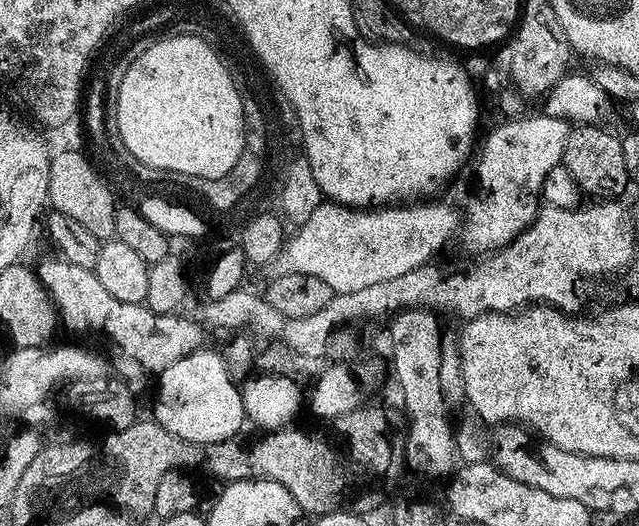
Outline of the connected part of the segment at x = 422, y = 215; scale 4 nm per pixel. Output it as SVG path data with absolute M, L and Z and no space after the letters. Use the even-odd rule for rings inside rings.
M420 201L417 203L408 203L405 205L389 205L379 207L355 207L341 205L338 202L332 202L325 206L323 209L318 209L313 212L308 218L307 224L297 232L297 235L292 236L283 244L281 252L275 257L269 265L265 266L264 273L266 273L267 280L274 280L280 278L282 275L306 274L314 275L316 278L321 279L328 286L332 287L334 293L351 294L352 291L360 291L363 287L372 287L375 283L384 283L388 279L396 279L397 276L407 274L408 271L415 270L425 264L429 264L434 255L440 252L453 238L461 232L462 215L456 208L448 203L436 203L437 201Z

